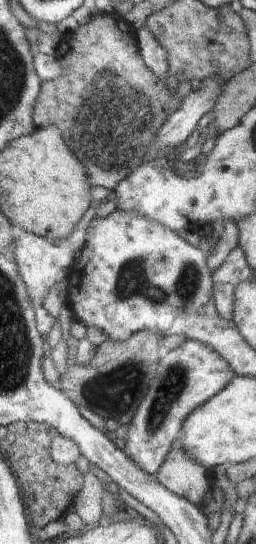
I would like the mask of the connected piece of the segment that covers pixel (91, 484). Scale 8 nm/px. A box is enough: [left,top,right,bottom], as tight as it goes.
[74,473,103,525]

